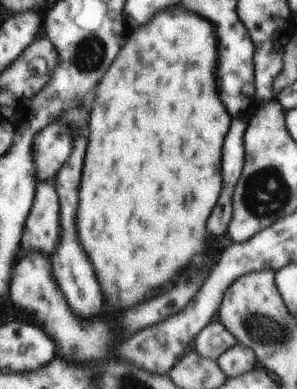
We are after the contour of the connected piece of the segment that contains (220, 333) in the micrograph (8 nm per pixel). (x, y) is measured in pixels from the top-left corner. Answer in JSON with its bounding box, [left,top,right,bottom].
[192,319,237,361]

